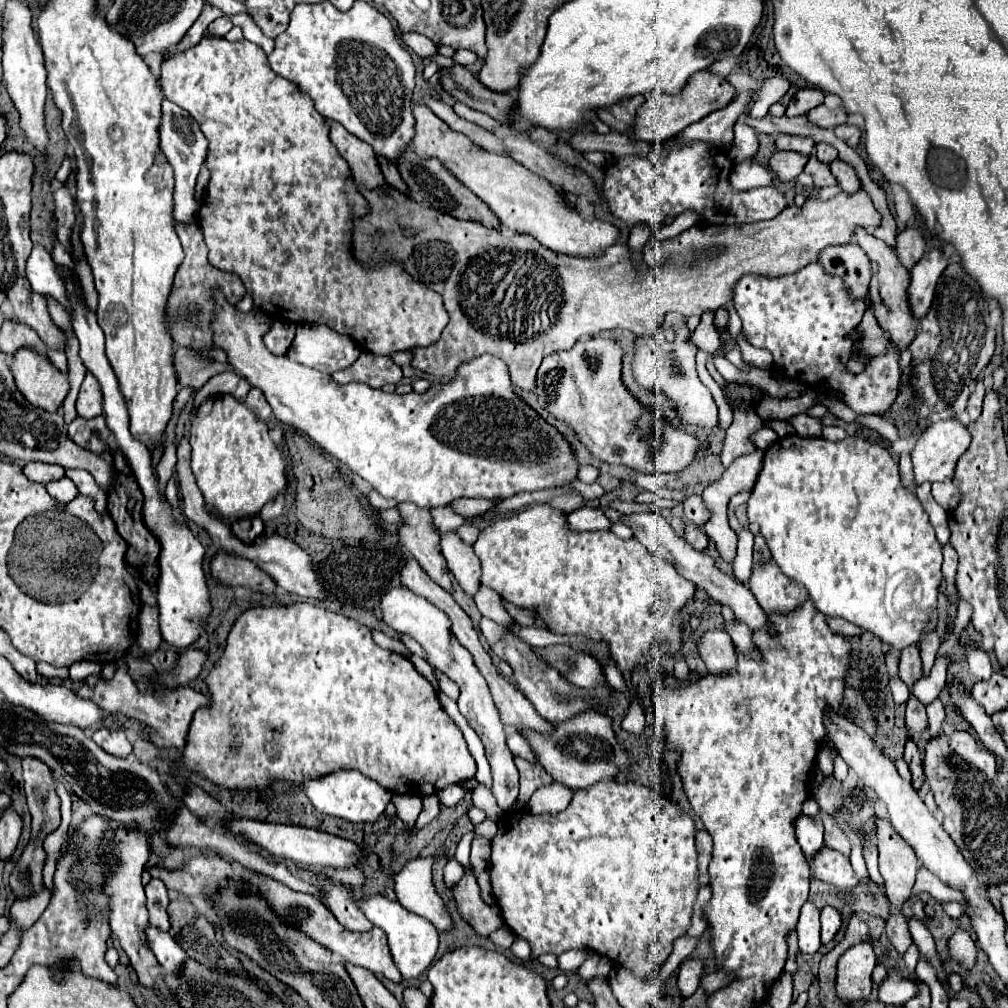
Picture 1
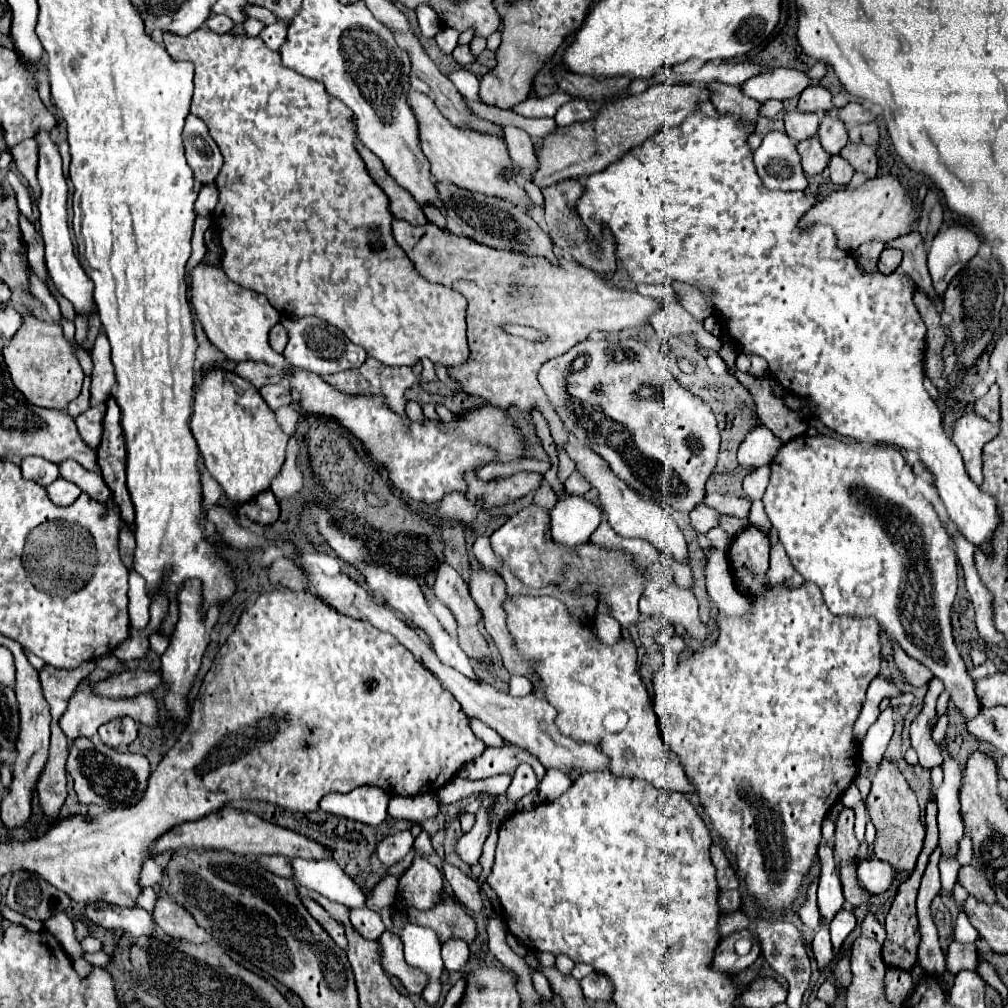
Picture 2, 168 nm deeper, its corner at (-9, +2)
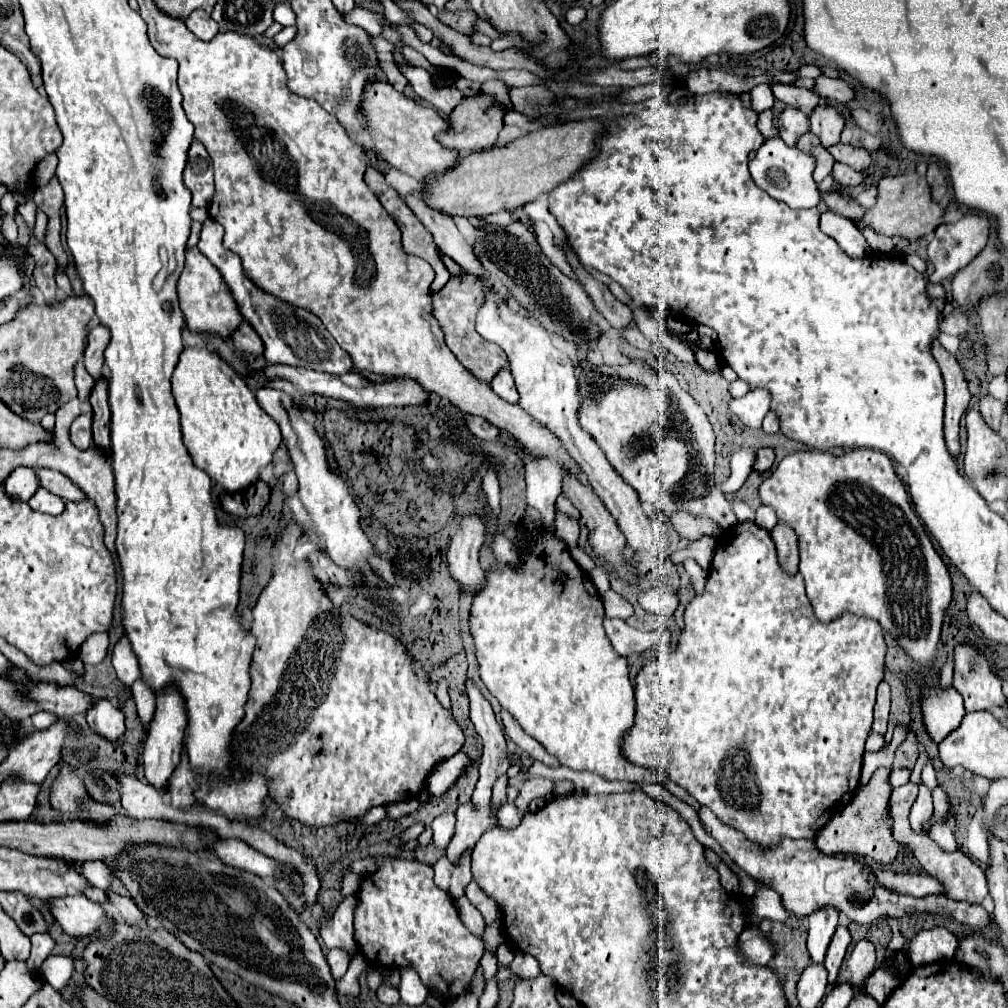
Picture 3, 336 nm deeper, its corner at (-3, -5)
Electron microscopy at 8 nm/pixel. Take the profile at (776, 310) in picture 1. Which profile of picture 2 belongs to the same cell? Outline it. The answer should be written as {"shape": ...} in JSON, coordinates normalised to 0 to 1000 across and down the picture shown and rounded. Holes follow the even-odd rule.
{"shape":[[[695,110],[688,112],[678,124],[656,128],[650,136],[640,140],[636,146],[624,150],[616,160],[604,164],[600,170],[586,174],[580,180],[580,193],[572,201],[572,209],[578,217],[578,221],[592,233],[596,229],[596,221],[602,221],[608,229],[608,235],[612,239],[612,253],[618,259],[618,265],[626,273],[630,281],[666,281],[666,279],[678,279],[684,283],[691,283],[701,291],[709,303],[711,309],[715,309],[717,318],[721,320],[721,326],[725,334],[735,340],[741,348],[755,352],[763,360],[763,368],[769,372],[769,376],[785,386],[787,390],[795,394],[805,394],[813,402],[813,416],[824,424],[826,428],[846,434],[850,438],[864,438],[864,439],[882,439],[896,445],[906,445],[912,449],[912,455],[916,461],[928,471],[928,483],[934,493],[934,497],[939,503],[939,509],[943,517],[951,523],[951,527],[965,539],[973,541],[977,547],[981,545],[979,539],[987,527],[987,521],[991,521],[991,511],[987,503],[987,495],[979,489],[975,489],[957,467],[957,461],[953,457],[953,449],[949,443],[941,438],[934,424],[934,410],[924,396],[924,392],[916,384],[916,348],[918,348],[918,320],[914,318],[910,305],[906,301],[906,279],[900,273],[894,273],[886,269],[884,273],[874,271],[858,271],[848,263],[846,251],[836,251],[828,243],[828,233],[824,225],[805,225],[805,227],[793,227],[793,215],[809,201],[807,195],[799,195],[797,189],[763,189],[753,180],[753,174],[747,164],[747,152],[741,144],[741,136],[747,132],[747,122],[735,120],[725,114],[715,114],[713,118],[703,118]]]}

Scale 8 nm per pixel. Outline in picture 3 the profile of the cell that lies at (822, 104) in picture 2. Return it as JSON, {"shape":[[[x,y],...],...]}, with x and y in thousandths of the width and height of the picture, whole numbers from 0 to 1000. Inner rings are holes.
{"shape":[[[767,81],[763,83],[765,85],[765,91],[771,99],[779,101],[781,105],[789,105],[789,107],[795,107],[797,111],[805,111],[813,101],[814,97],[807,91],[807,89],[801,89],[801,87],[791,87],[791,85],[783,85],[783,83],[773,83],[773,81]]]}

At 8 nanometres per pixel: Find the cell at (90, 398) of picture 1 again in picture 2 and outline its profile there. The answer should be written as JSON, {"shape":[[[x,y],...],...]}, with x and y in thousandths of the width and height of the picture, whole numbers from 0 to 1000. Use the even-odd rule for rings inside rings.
{"shape":[[[98,330],[94,336],[90,356],[92,356],[90,396],[104,400],[110,394],[110,388],[114,384],[114,366],[112,366],[112,358],[110,358],[108,338],[102,330]]]}

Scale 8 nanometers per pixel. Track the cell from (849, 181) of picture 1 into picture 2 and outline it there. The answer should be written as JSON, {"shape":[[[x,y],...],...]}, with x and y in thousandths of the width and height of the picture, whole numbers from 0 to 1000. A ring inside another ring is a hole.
{"shape":[[[842,142],[834,148],[832,152],[838,160],[842,160],[842,164],[850,170],[850,172],[860,172],[862,176],[870,174],[870,156],[868,156],[868,148],[860,146],[860,144],[848,144]]]}

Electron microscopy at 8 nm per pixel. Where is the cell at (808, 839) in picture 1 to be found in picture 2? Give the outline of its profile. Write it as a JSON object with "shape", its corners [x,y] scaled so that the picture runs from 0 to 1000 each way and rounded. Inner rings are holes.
{"shape":[[[813,836],[811,848],[814,854],[814,868],[813,868],[813,882],[811,882],[813,906],[820,914],[824,914],[824,910],[828,910],[828,906],[836,900],[836,882],[832,874],[832,862],[830,862],[824,838]]]}

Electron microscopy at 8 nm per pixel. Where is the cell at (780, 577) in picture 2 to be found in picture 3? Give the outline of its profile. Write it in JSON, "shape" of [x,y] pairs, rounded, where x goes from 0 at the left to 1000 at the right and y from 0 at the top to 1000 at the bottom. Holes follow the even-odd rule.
{"shape":[[[771,518],[769,524],[765,526],[765,534],[769,536],[771,542],[771,552],[773,560],[783,567],[791,569],[791,560],[793,560],[793,542],[791,542],[791,530],[781,518]]]}

